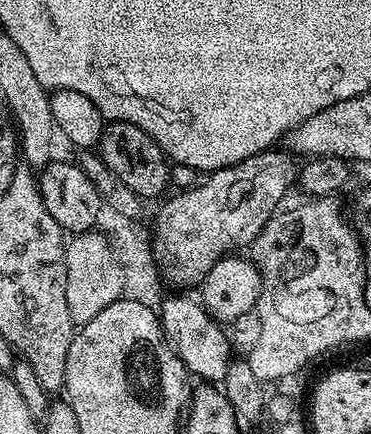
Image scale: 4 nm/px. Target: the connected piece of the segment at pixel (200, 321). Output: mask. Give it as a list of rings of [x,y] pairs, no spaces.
[[[166,295],[159,305],[161,328],[173,349],[177,351],[177,356],[185,364],[185,369],[196,379],[198,376],[201,379],[198,381],[201,382],[224,381],[231,359],[229,340],[225,337],[226,329],[214,320],[196,299],[193,301],[185,296],[168,296]]]

